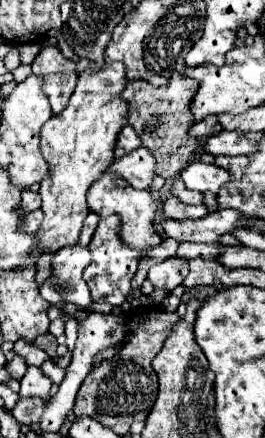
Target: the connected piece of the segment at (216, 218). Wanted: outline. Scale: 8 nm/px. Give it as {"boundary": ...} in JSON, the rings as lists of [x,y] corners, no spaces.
{"boundary":[[[218,209],[214,213],[208,213],[200,219],[160,219],[162,229],[166,237],[178,239],[178,241],[194,241],[194,243],[216,243],[220,235],[232,233],[234,227],[248,225],[248,219],[240,219],[236,211]]]}

